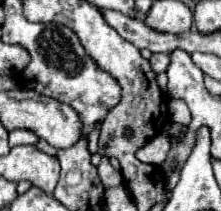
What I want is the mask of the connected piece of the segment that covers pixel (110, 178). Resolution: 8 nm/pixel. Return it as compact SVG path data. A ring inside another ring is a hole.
M102 156L102 174L100 174L100 180L104 182L106 188L123 184L122 174L118 170L112 168L112 164L108 162L106 156Z

